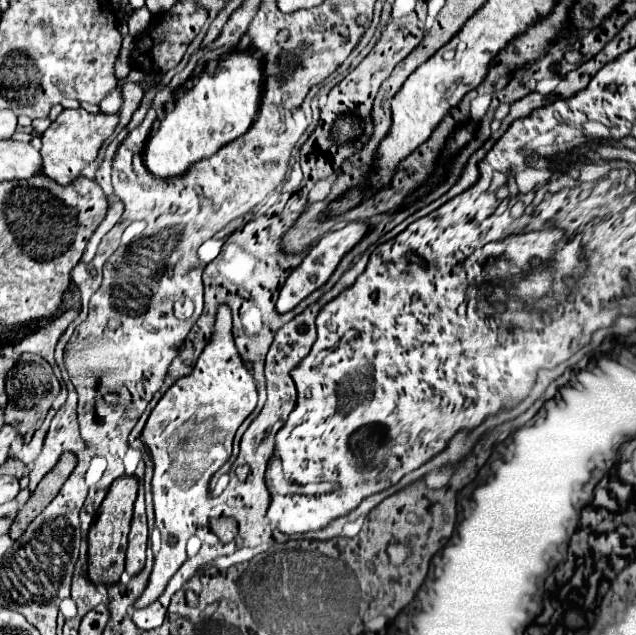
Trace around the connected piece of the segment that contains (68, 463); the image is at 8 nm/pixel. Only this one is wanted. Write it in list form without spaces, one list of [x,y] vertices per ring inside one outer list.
[[[63,452],[61,458],[59,458],[59,462],[45,474],[45,478],[41,480],[41,484],[37,486],[37,492],[31,494],[31,498],[27,500],[27,504],[17,514],[17,520],[11,524],[9,536],[13,540],[17,540],[27,530],[27,526],[31,524],[31,520],[39,512],[43,512],[43,508],[47,508],[47,504],[51,504],[51,500],[59,494],[61,486],[65,484],[65,480],[69,478],[69,474],[73,472],[75,466],[77,466],[77,456],[73,452]]]

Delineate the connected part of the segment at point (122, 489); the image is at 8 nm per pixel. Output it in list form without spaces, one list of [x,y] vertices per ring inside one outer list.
[[[121,476],[117,482],[111,484],[109,494],[105,496],[97,518],[89,530],[89,580],[91,584],[111,586],[121,580],[125,570],[125,552],[127,552],[127,534],[133,516],[133,504],[137,498],[137,478]]]

